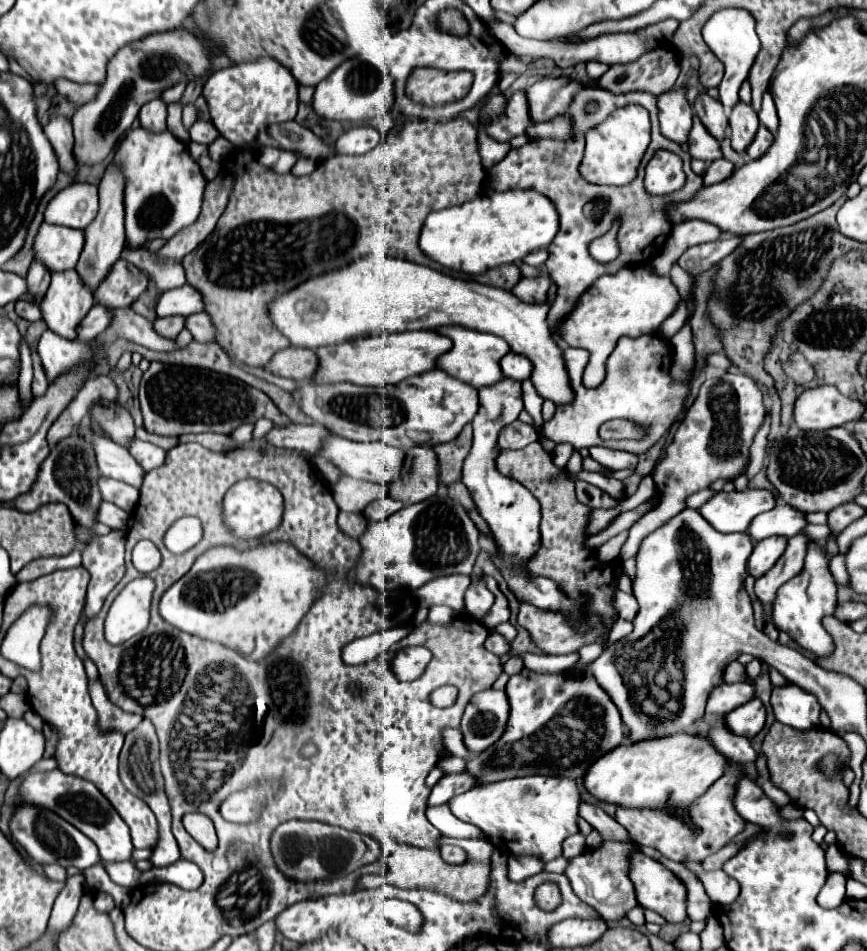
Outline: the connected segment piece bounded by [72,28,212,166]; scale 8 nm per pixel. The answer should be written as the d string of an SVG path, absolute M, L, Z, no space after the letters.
M184 28L154 32L120 48L108 64L108 78L100 86L96 100L74 112L74 156L78 164L92 166L102 162L112 152L120 136L132 126L140 108L148 100L158 98L166 88L178 82L192 82L204 76L210 70L210 58L210 46L198 34Z

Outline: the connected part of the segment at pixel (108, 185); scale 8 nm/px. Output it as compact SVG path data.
M108 168L100 186L100 210L98 216L92 220L92 224L88 224L88 228L84 228L84 250L80 254L80 260L76 264L76 270L80 274L80 278L84 280L84 284L88 288L98 288L100 280L104 280L104 276L108 274L108 268L112 268L112 264L120 258L120 252L126 246L126 236L124 236L124 202L122 202L122 194L124 194L124 178L116 168Z

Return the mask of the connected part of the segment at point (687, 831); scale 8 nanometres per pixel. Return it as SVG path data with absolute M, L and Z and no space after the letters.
M728 768L728 772L716 780L710 790L692 806L688 816L692 816L692 822L700 826L700 832L694 832L688 824L684 824L678 816L670 816L664 810L648 812L648 810L628 810L628 808L618 808L616 810L616 820L630 832L632 840L644 846L652 846L658 852L662 852L666 858L674 862L682 862L684 858L690 860L704 860L706 856L718 852L722 846L726 846L736 834L744 830L744 820L738 816L738 812L732 806L732 796L734 796L734 786L736 780L742 776L738 768Z

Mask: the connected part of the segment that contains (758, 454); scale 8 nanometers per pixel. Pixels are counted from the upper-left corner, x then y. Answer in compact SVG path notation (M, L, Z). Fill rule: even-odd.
M766 420L760 428L760 432L756 434L756 440L752 444L752 452L750 452L750 466L746 472L746 478L750 481L766 464L766 436L770 430L770 422Z

